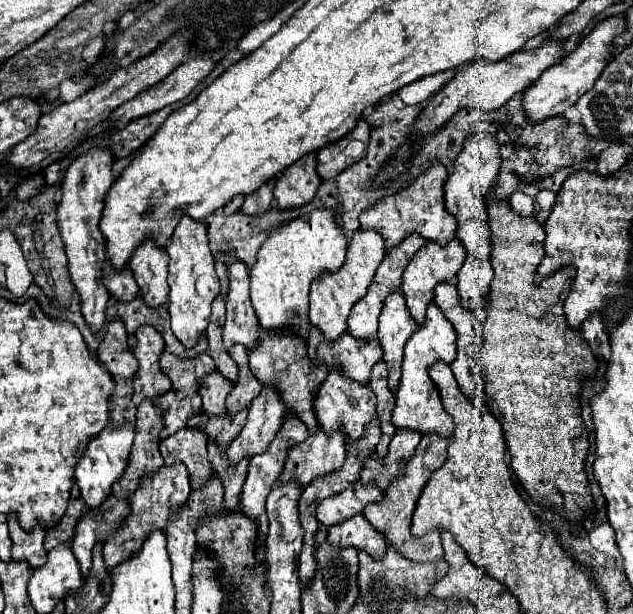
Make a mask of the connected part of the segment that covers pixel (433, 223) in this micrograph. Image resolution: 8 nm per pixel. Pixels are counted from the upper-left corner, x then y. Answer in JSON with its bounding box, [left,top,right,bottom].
[360,161,458,249]

